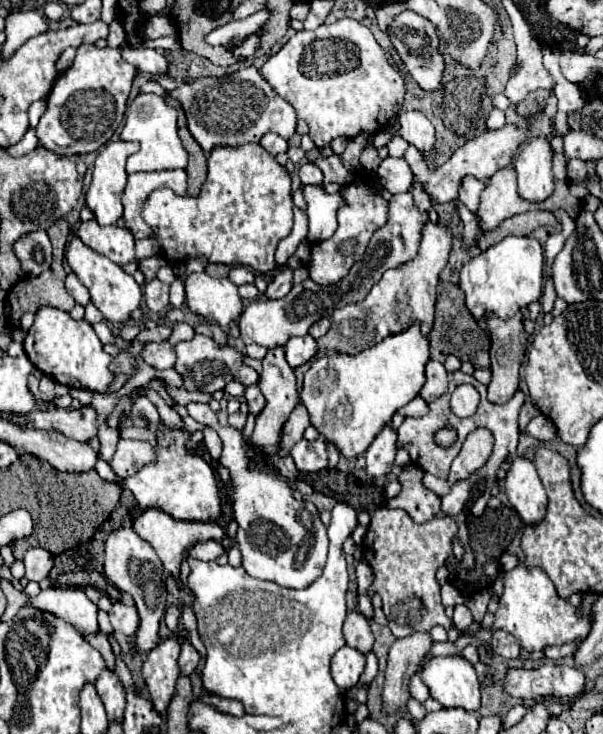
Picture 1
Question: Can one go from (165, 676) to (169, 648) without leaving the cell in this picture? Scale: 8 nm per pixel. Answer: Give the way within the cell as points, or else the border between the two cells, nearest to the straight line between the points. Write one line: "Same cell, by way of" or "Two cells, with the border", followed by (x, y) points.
Same cell, by way of (166, 662)

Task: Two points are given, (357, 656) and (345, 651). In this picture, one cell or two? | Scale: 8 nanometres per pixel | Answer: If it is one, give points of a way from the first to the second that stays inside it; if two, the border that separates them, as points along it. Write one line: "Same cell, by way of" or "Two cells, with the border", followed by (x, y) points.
Same cell, by way of (351, 655)

